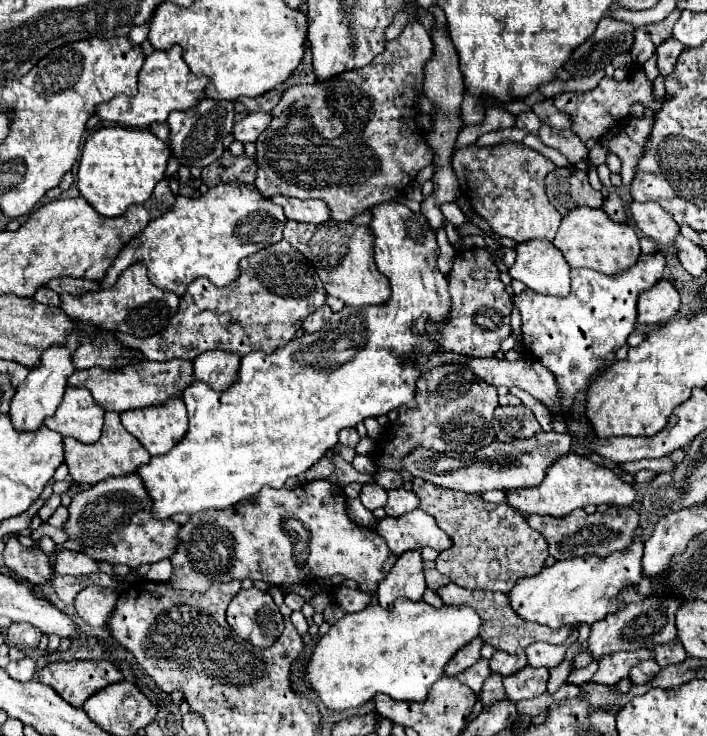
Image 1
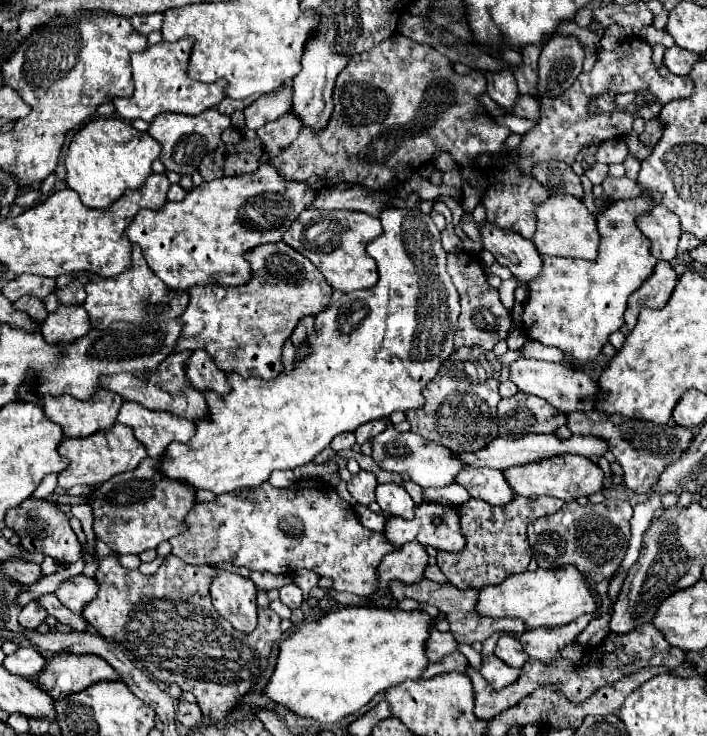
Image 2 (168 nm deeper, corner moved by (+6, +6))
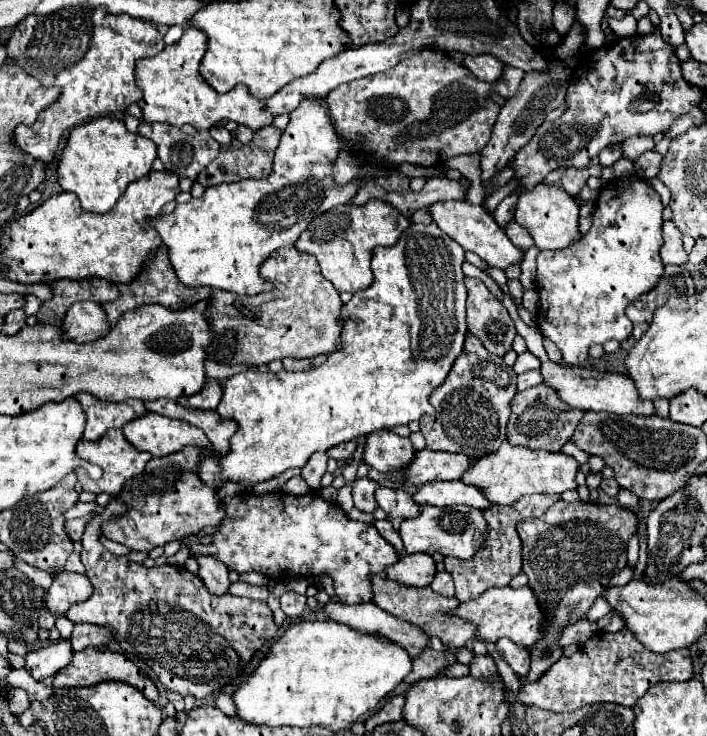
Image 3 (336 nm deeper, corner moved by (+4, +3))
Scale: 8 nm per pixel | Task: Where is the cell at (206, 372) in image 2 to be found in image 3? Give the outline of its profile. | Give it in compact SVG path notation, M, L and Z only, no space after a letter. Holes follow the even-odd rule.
M208 379L208 385L204 385L204 393L196 393L196 397L188 397L186 405L194 409L216 409L222 397L222 387L216 379Z

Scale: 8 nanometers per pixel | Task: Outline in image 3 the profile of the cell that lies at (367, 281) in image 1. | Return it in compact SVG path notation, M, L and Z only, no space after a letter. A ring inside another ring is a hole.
M370 199L364 205L338 205L328 213L322 213L308 225L308 229L296 241L296 249L312 253L318 259L322 275L338 289L356 293L372 285L374 275L370 269L372 251L378 245L390 247L396 245L400 235L410 227L410 219L404 217L396 207L388 205L386 201Z

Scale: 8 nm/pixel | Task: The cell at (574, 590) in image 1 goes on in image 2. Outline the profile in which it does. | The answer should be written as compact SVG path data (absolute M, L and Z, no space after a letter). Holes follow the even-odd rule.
M562 566L556 570L538 568L534 572L522 572L506 578L498 586L484 586L478 598L478 612L494 618L524 618L528 628L538 626L562 626L578 616L592 614L598 610L592 586L576 566Z

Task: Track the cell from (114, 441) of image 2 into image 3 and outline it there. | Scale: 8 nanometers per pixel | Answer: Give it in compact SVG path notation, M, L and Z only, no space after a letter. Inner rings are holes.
M110 429L110 431L104 433L98 441L80 439L80 441L78 441L78 447L76 447L76 453L78 453L82 459L86 459L88 463L100 465L100 467L104 469L104 475L102 475L98 481L86 477L86 471L84 471L84 469L78 469L78 471L76 471L78 483L82 485L82 489L84 489L84 491L90 491L90 493L94 493L94 495L98 495L98 493L118 495L118 493L122 491L124 481L128 481L128 479L140 475L140 473L144 471L144 465L152 459L150 453L144 453L144 451L134 449L134 447L128 443L128 439L124 437L122 429Z

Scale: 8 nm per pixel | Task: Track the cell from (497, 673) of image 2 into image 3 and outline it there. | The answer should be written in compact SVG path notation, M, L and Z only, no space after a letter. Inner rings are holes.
M474 655L468 667L470 667L470 675L480 677L480 679L488 679L496 673L496 663L490 655Z

